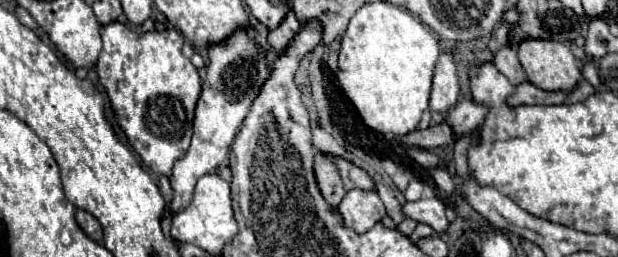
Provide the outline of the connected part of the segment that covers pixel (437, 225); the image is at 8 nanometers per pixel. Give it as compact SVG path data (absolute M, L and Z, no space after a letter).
M421 198L417 202L407 202L403 206L403 212L407 218L413 218L417 222L429 224L435 232L447 232L449 220L445 216L445 202L439 198Z

